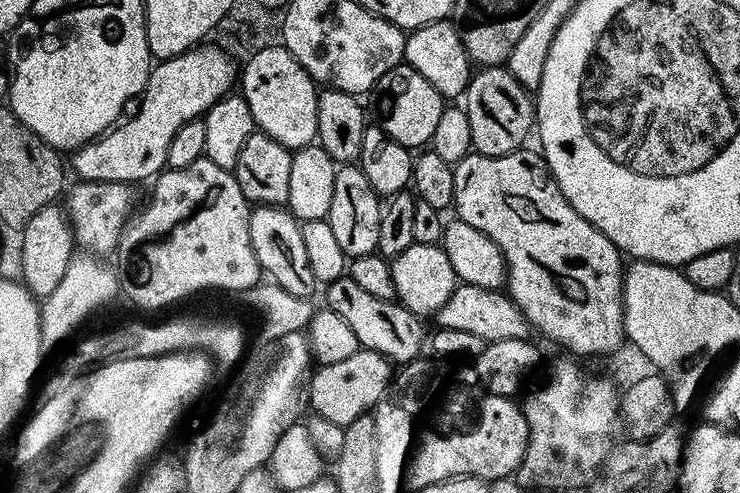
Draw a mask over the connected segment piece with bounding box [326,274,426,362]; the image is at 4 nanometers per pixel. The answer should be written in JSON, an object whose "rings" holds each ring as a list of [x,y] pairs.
{"rings":[[[345,274],[337,280],[326,285],[328,292],[327,307],[334,310],[334,314],[339,314],[343,320],[358,334],[358,342],[361,349],[370,352],[381,352],[388,357],[389,361],[412,360],[420,352],[420,343],[425,343],[426,332],[421,317],[415,312],[405,308],[403,304],[396,300],[383,300],[374,298],[374,294],[366,294],[358,282],[352,280],[351,275]]]}

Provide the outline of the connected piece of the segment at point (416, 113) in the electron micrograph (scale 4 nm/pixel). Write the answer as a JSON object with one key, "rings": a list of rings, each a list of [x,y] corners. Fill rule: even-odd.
{"rings":[[[407,62],[393,66],[378,78],[375,94],[376,112],[380,115],[378,127],[394,138],[394,142],[409,150],[420,150],[431,141],[438,118],[442,118],[444,113],[446,100],[438,94],[438,90],[434,90],[434,86],[430,86],[430,82],[426,82],[426,78],[422,78],[422,74],[418,74],[418,70],[414,70]]]}

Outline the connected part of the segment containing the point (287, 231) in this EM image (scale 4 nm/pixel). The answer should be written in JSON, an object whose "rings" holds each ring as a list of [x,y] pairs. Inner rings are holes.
{"rings":[[[256,206],[248,213],[250,226],[250,246],[254,250],[254,258],[258,262],[261,273],[269,281],[294,296],[311,297],[311,292],[318,288],[318,281],[310,270],[310,262],[306,259],[306,246],[302,243],[301,221],[297,220],[287,207],[269,208]]]}

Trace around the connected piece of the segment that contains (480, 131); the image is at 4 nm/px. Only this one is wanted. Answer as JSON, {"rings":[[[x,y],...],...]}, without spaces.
{"rings":[[[481,67],[468,82],[462,97],[464,113],[470,118],[472,147],[481,156],[501,156],[517,151],[534,128],[536,105],[531,91],[523,88],[507,67]]]}

